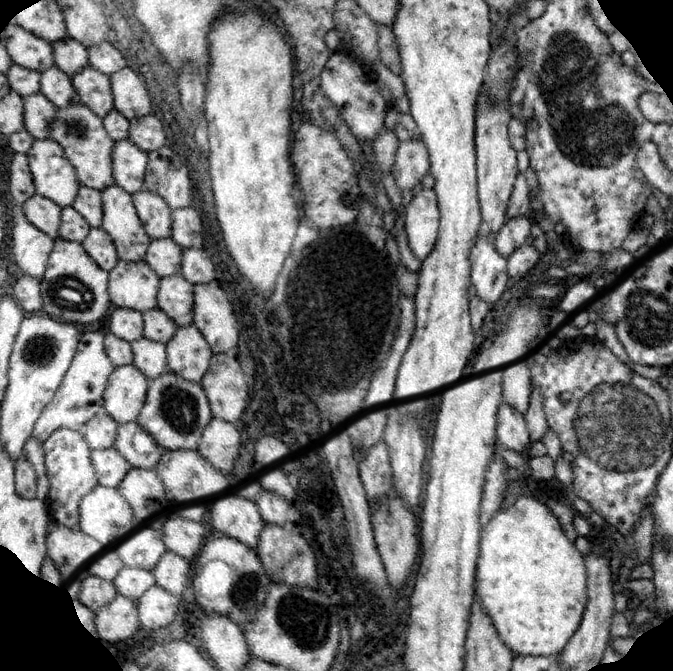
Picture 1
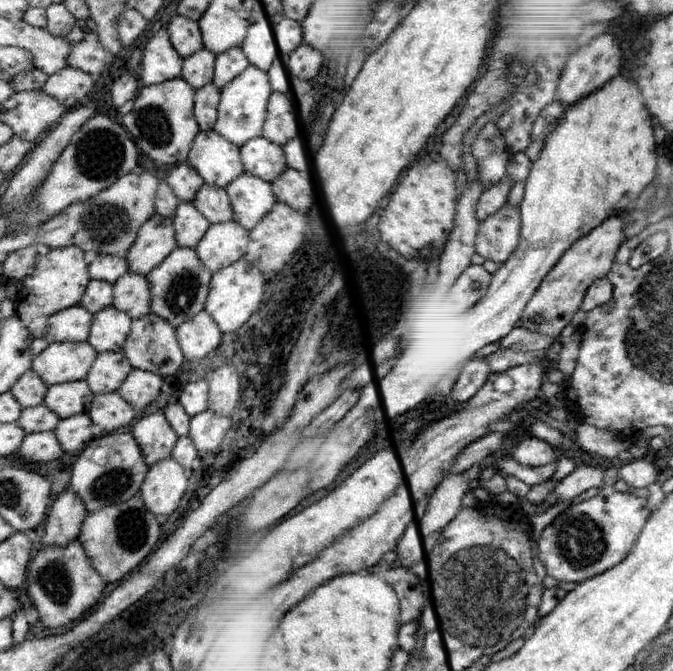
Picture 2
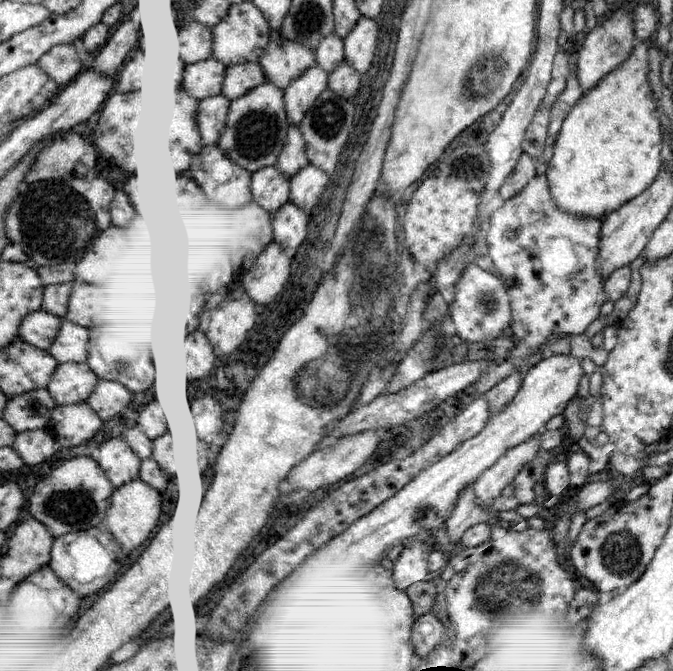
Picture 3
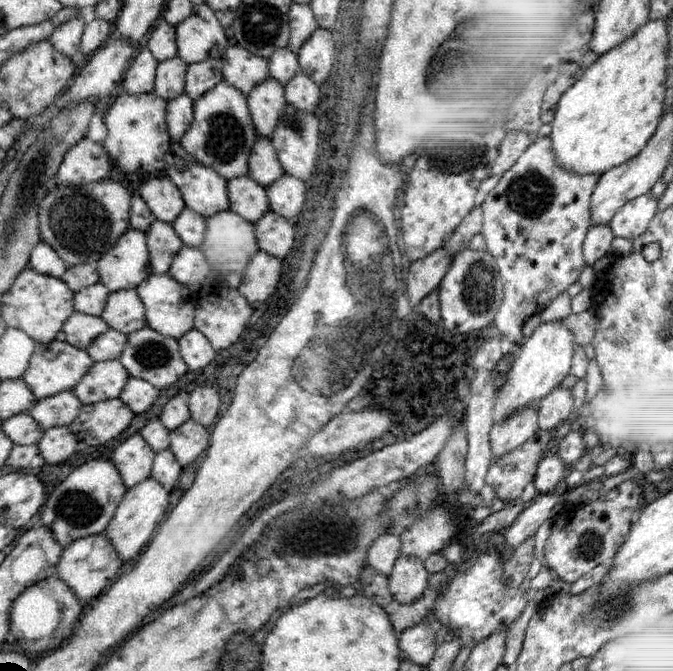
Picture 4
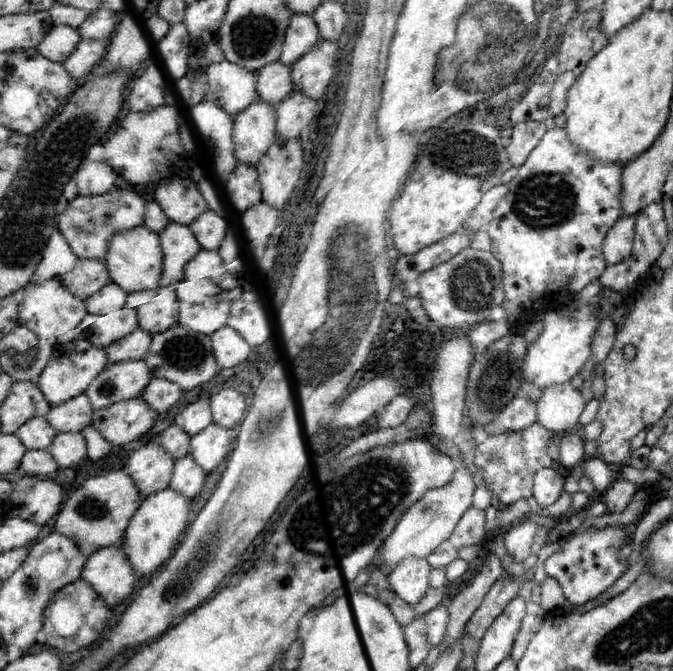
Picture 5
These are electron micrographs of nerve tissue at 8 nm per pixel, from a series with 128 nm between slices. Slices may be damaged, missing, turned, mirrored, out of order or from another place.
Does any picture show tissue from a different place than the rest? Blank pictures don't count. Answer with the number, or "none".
none

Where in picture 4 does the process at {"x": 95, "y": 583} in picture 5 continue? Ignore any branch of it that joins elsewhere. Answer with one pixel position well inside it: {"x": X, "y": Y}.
{"x": 88, "y": 584}

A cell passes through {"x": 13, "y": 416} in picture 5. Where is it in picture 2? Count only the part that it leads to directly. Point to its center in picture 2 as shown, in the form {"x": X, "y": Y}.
{"x": 31, "y": 389}

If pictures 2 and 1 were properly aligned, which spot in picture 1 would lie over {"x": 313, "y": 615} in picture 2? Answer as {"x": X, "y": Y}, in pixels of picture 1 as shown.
{"x": 510, "y": 567}

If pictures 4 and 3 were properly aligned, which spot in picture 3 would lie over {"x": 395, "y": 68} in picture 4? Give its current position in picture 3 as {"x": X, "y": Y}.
{"x": 429, "y": 72}

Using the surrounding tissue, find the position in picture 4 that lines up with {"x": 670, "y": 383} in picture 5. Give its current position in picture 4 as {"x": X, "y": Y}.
{"x": 663, "y": 371}

